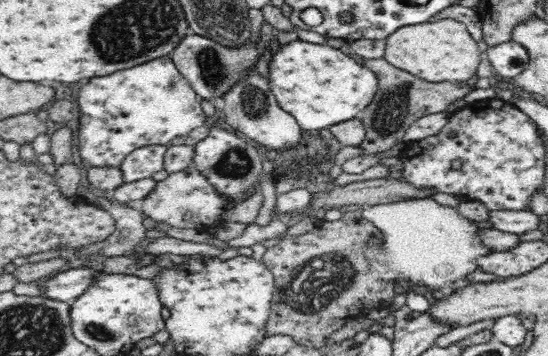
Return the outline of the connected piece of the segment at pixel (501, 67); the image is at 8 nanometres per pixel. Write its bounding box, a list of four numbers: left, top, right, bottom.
[485,39,529,78]

